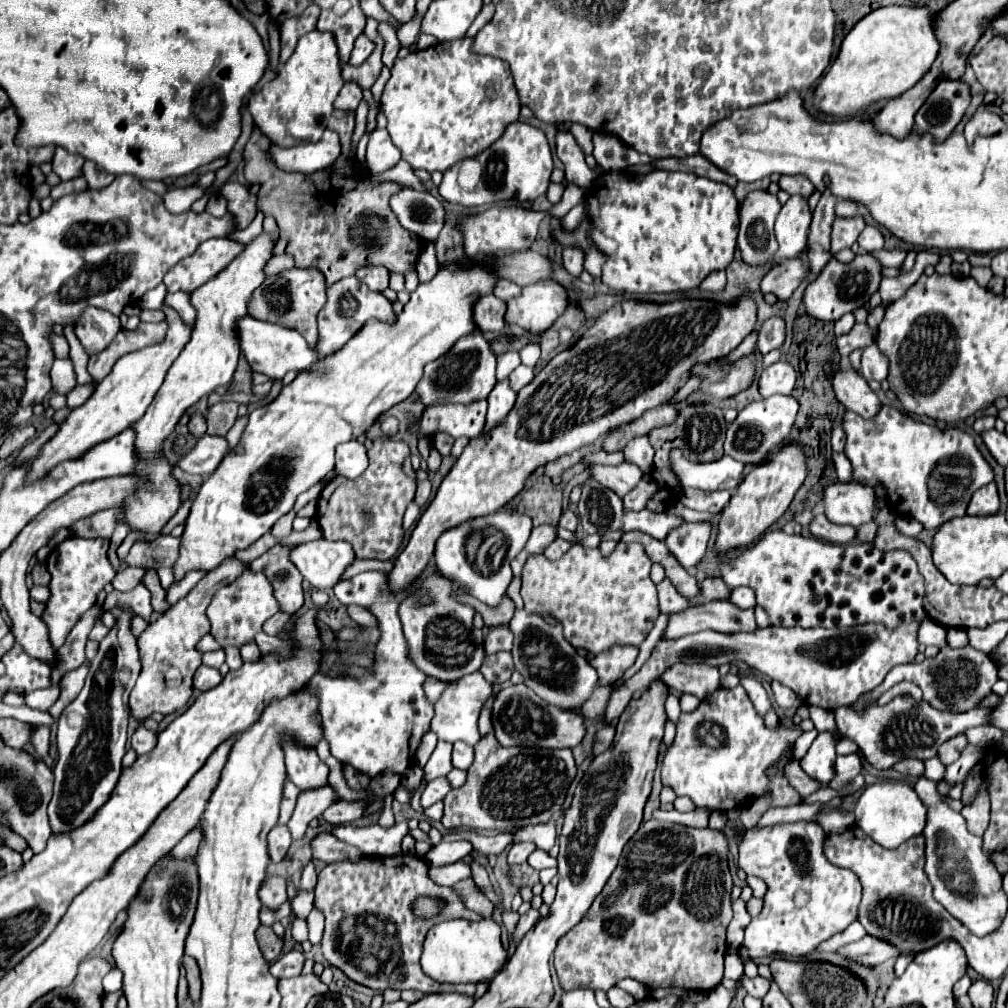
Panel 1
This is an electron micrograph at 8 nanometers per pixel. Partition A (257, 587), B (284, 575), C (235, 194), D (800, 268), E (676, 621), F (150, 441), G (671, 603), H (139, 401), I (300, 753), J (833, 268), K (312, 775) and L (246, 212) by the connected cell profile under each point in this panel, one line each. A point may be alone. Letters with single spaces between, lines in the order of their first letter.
A
B
C L
D
E
F
G
H
I K
J

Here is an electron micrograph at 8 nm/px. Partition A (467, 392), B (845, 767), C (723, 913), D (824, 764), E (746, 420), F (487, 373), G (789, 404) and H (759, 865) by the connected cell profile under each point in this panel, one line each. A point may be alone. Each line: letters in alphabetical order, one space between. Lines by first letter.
A F
B
C
D
E G
H

